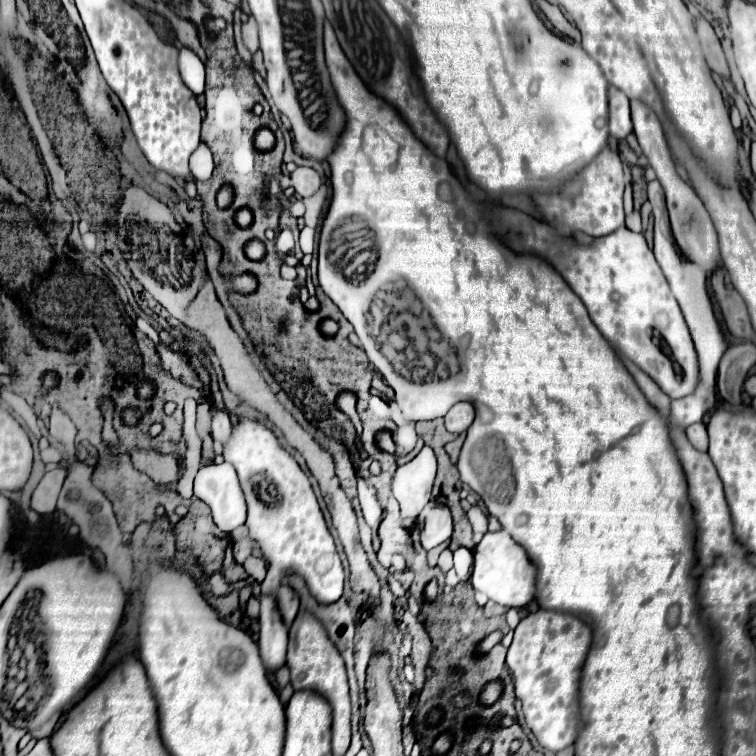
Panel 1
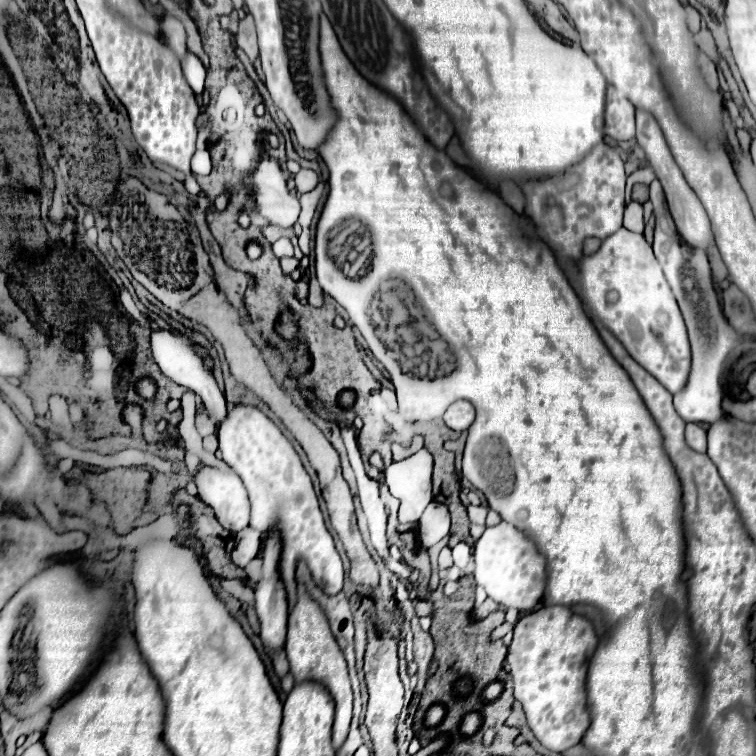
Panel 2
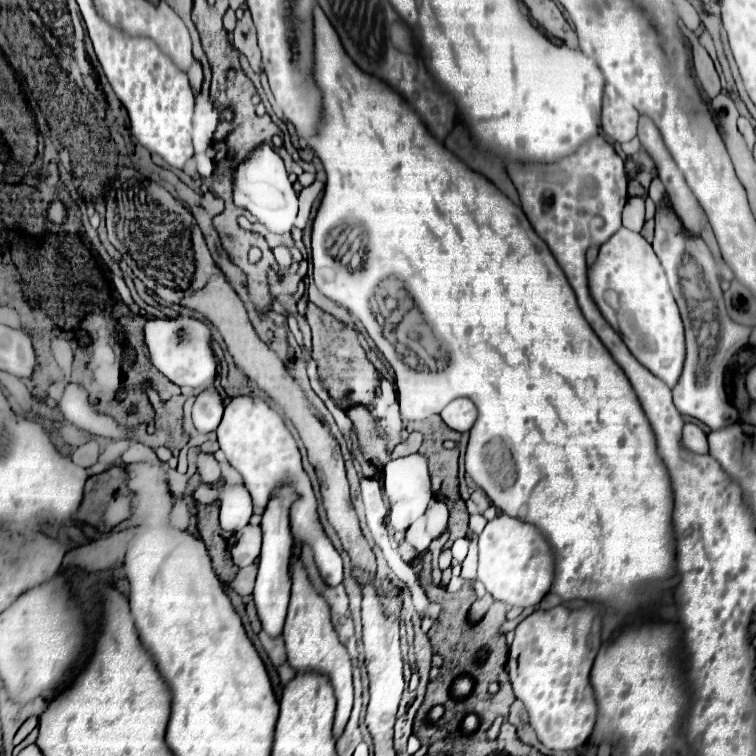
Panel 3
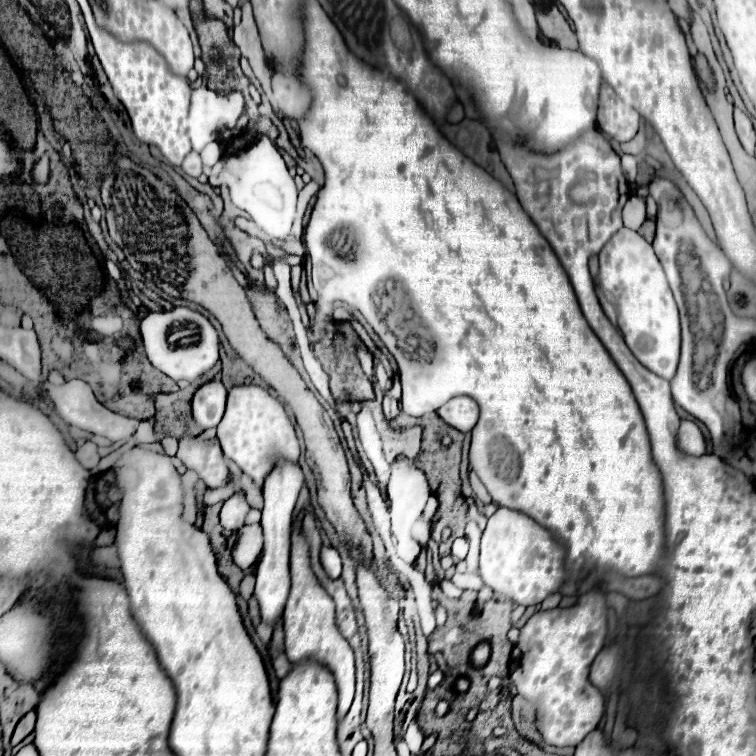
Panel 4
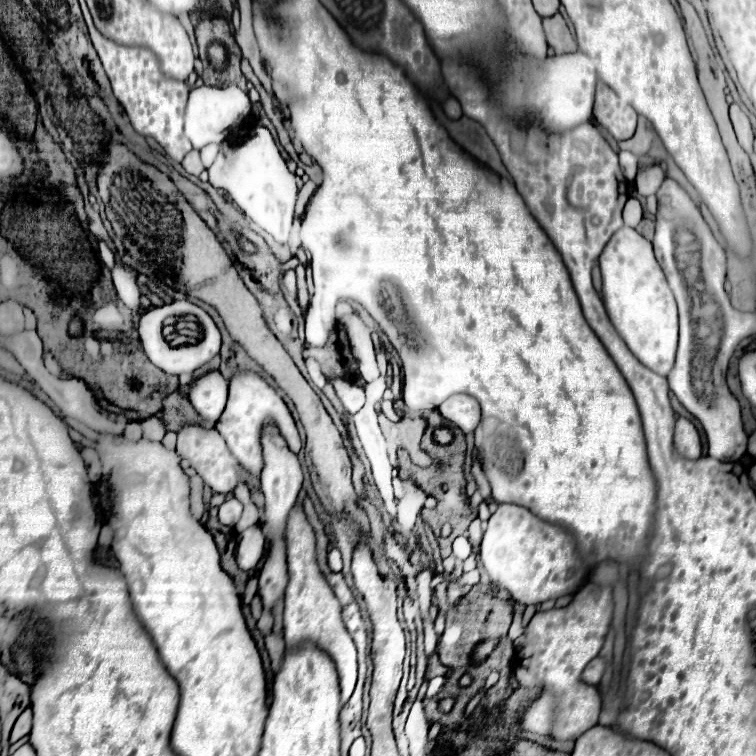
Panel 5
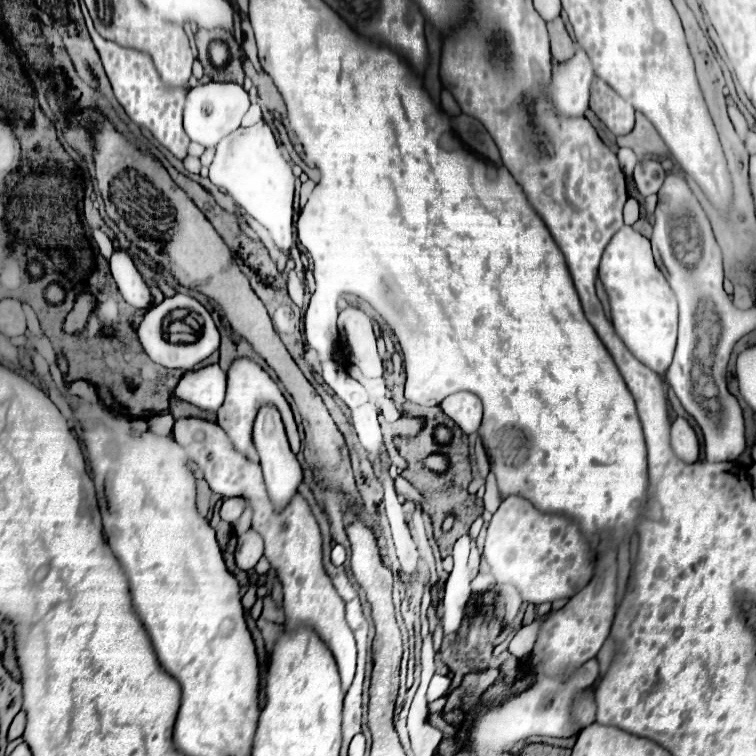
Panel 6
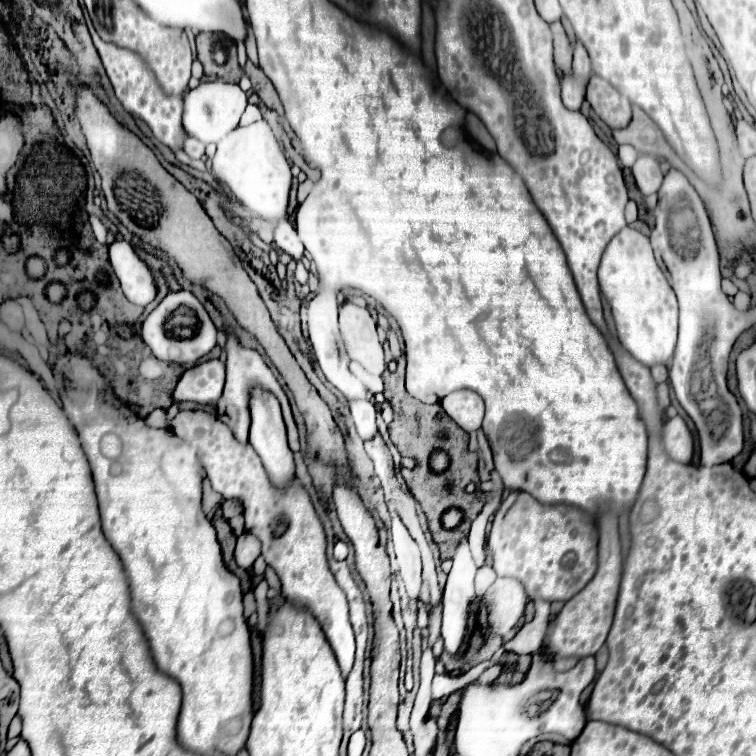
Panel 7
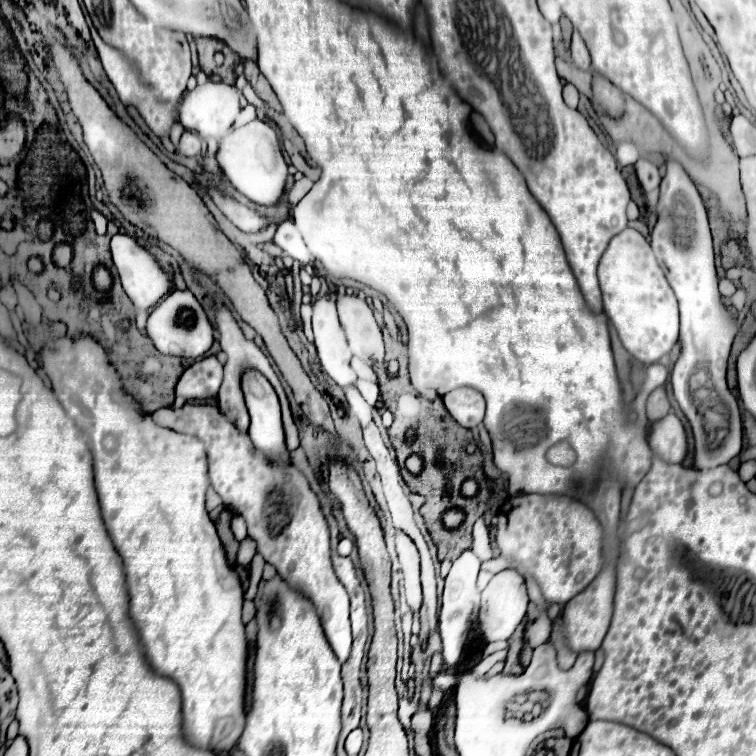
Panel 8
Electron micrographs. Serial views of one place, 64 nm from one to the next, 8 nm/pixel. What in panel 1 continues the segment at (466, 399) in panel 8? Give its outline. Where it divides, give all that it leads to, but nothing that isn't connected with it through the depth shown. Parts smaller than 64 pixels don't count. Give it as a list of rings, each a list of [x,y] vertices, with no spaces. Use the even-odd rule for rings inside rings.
[[[458,402],[450,408],[450,412],[444,416],[446,420],[446,428],[450,432],[464,432],[468,430],[468,426],[474,422],[474,408],[470,402]]]

